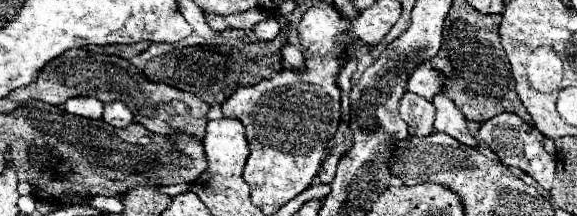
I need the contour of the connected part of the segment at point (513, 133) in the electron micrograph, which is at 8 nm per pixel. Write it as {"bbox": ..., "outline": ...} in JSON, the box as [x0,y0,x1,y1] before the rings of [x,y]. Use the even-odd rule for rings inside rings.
{"bbox":[480,113,556,193],"outline":[[[500,113],[480,127],[480,137],[484,143],[490,145],[490,149],[500,157],[504,165],[518,167],[524,173],[532,175],[534,181],[550,193],[555,177],[556,158],[548,155],[548,151],[544,149],[544,135],[536,127],[530,127],[524,119],[514,113]]]}

